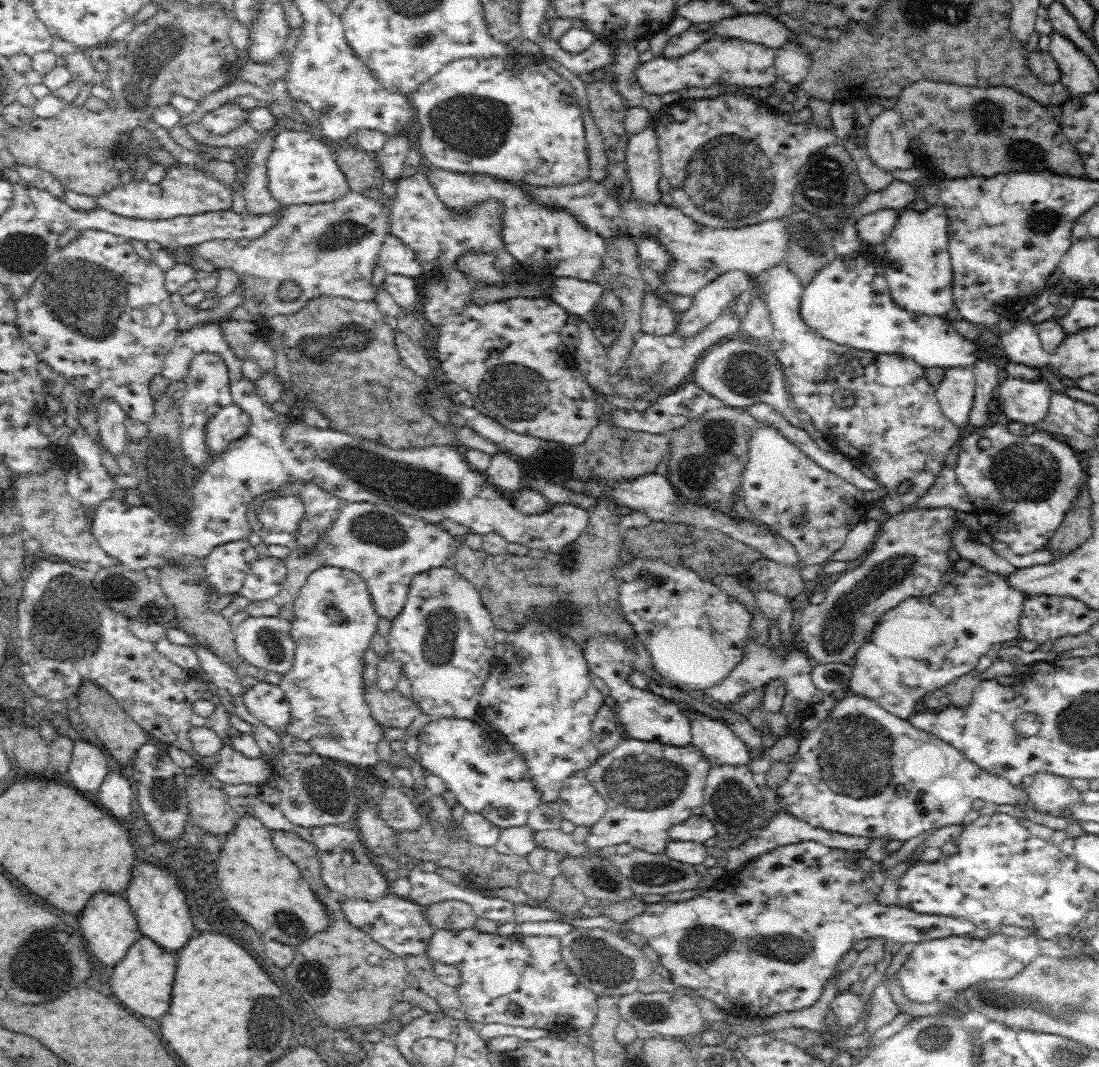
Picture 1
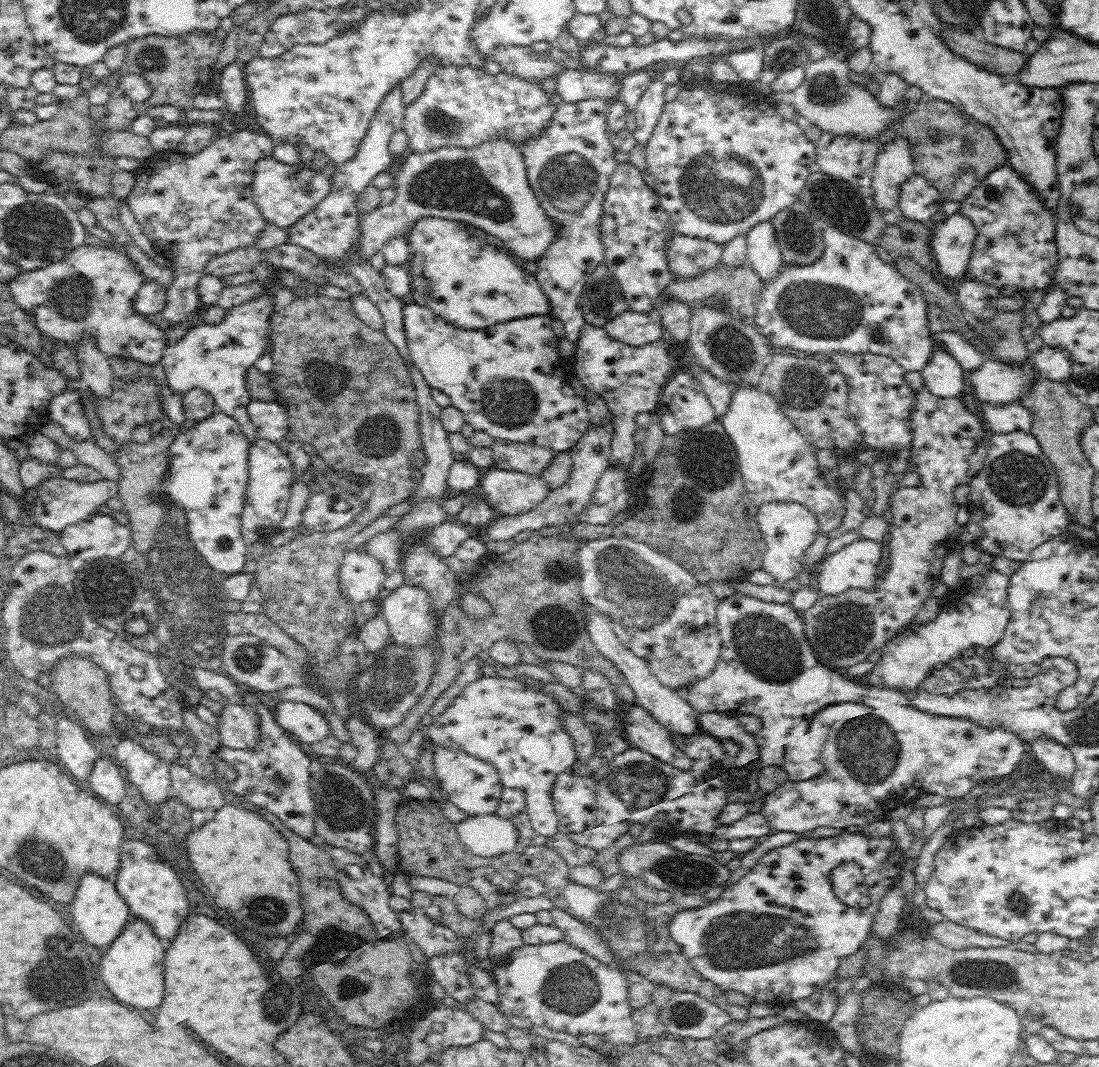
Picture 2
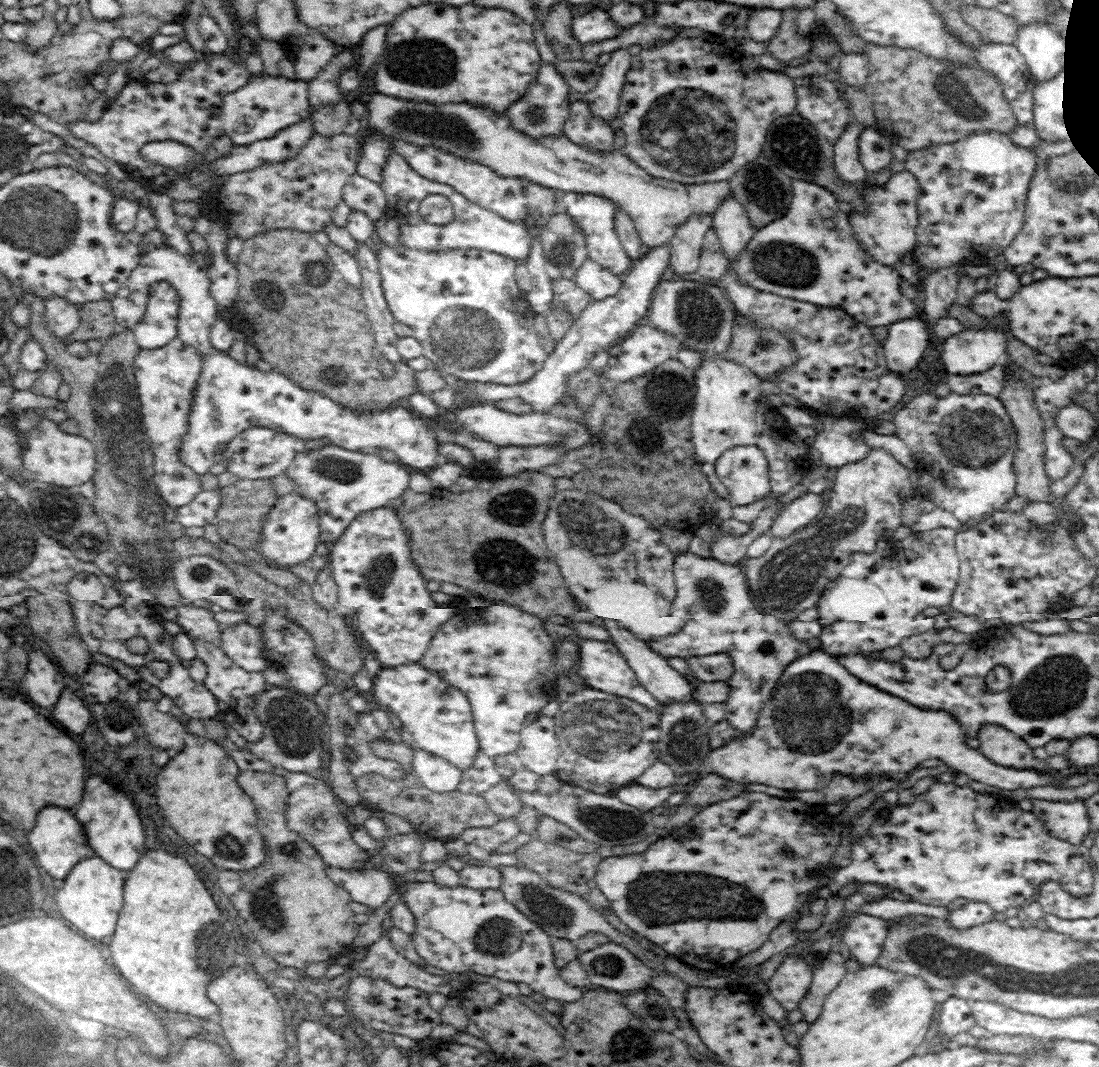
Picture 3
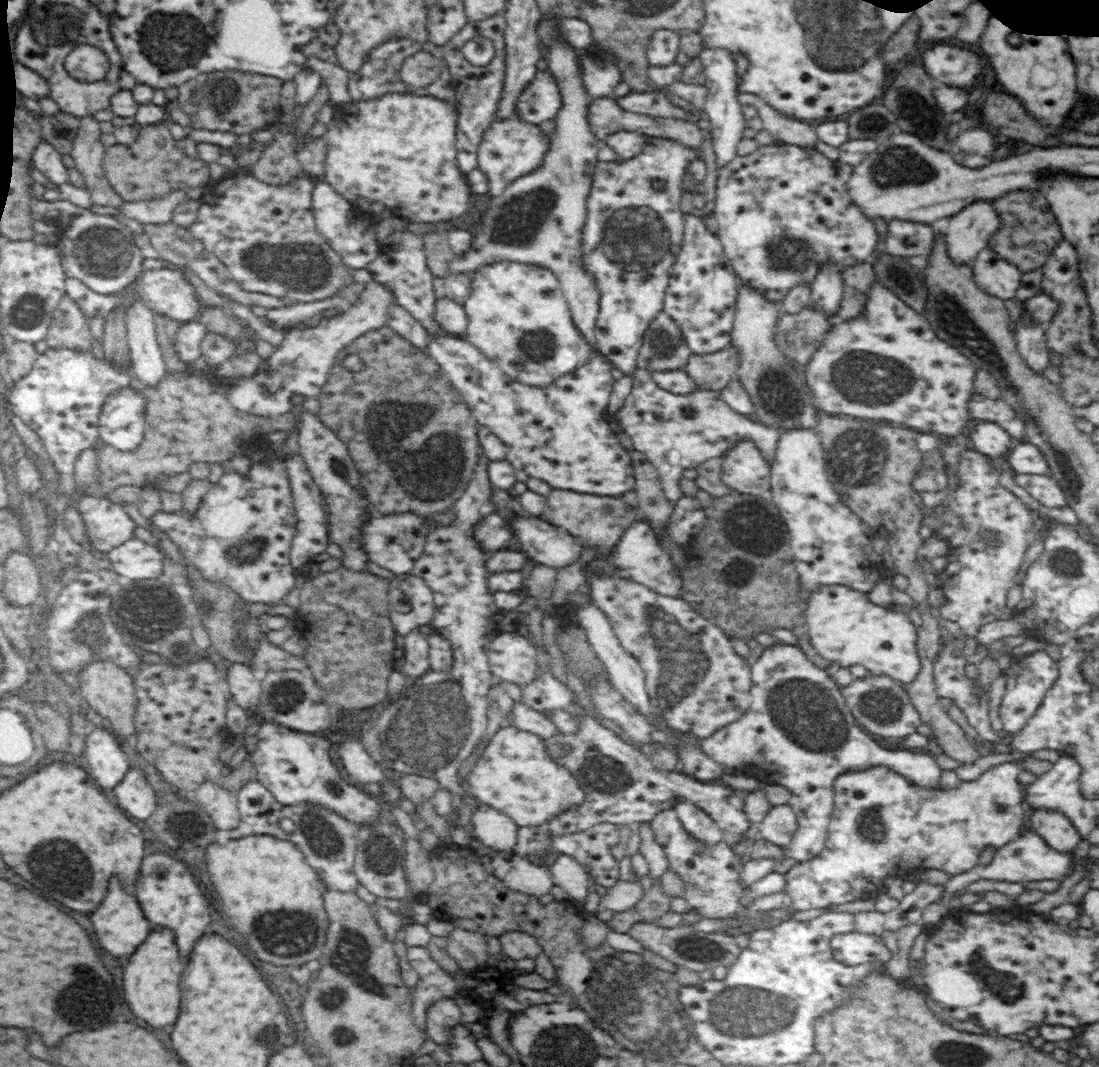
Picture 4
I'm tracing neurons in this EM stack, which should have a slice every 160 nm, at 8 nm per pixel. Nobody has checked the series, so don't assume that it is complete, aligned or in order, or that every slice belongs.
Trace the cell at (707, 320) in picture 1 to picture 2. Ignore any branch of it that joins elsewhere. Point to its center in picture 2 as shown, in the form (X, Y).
(590, 456)

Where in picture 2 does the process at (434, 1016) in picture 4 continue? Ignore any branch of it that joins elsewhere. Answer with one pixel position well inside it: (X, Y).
(355, 882)

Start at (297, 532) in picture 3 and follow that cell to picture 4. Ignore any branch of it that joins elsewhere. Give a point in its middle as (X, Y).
(411, 606)

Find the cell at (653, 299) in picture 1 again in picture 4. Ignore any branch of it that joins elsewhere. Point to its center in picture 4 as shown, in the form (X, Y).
(702, 292)

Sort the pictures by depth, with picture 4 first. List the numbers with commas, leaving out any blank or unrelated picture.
4, 2, 3, 1

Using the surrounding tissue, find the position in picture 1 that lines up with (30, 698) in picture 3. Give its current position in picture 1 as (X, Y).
(76, 774)

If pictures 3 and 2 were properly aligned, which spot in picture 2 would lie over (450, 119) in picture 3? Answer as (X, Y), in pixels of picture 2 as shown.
(479, 182)

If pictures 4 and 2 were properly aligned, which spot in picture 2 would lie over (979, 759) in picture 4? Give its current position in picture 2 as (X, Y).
(947, 681)

